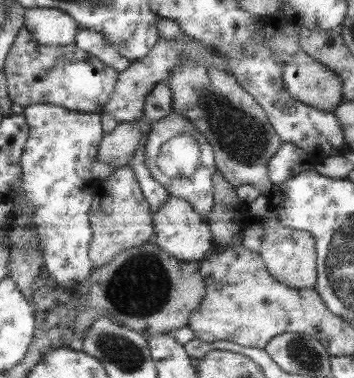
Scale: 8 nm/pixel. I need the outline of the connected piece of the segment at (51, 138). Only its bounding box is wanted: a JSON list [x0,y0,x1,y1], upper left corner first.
[16,104,105,288]

